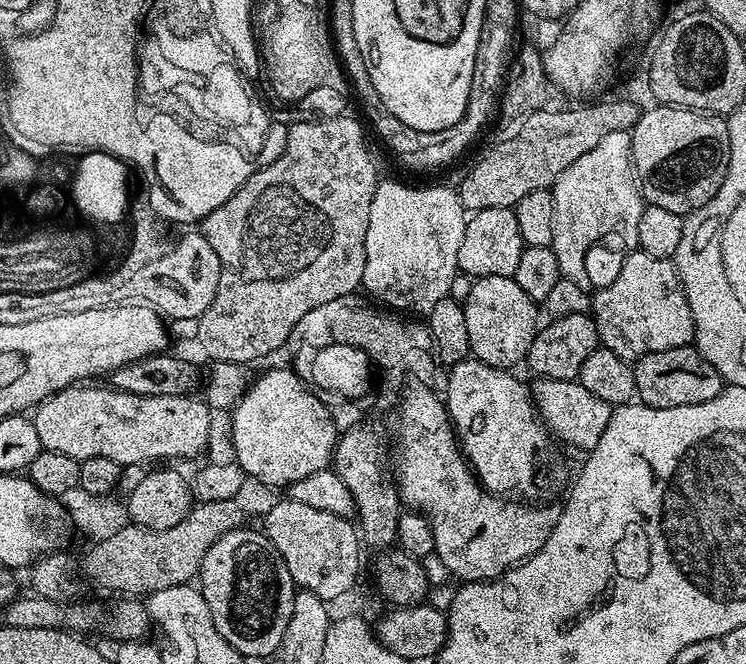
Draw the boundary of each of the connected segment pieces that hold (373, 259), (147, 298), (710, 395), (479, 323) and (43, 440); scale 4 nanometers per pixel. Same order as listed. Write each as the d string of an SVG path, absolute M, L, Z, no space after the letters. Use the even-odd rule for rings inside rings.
M388 180L385 184L383 181L376 185L374 202L370 202L370 226L366 226L366 266L362 288L373 301L389 309L405 308L408 311L405 313L408 314L427 314L439 299L448 296L450 282L454 282L466 210L460 201L459 191L448 186L439 187L411 188L410 185L399 184L396 180Z
M188 230L184 237L172 249L161 251L142 270L138 270L134 281L135 299L155 308L161 317L169 321L178 318L199 318L214 302L214 294L218 294L218 278L220 263L218 254L214 254L214 246L206 242L203 231Z
M694 346L675 348L674 350L658 350L658 354L646 354L642 359L635 361L632 373L636 383L636 396L639 403L651 408L673 408L674 406L694 406L702 402L710 402L718 398L720 391L726 387L723 378L702 358L702 354Z
M482 276L473 279L470 294L462 302L462 305L466 316L471 355L475 359L495 368L512 370L515 369L514 366L519 360L521 363L527 357L538 331L538 323L536 324L536 308L538 308L538 304L537 301L530 298L530 294L526 294L522 290L522 286L518 286L518 282L513 277Z
M73 386L70 388L63 388L61 392L54 393L49 400L43 400L41 404L36 405L34 409L34 415L32 421L34 426L38 430L38 442L43 450L58 450L58 454L70 454L70 458L82 461L86 458L110 458L114 462L118 462L120 465L130 463L142 463L147 465L150 460L156 460L152 462L176 462L172 460L188 460L191 456L196 456L204 447L208 444L208 439L212 436L212 417L213 413L210 411L208 405L203 399L200 399L195 395L190 396L163 396L162 398L150 398L149 396L143 396L142 394L126 394L120 392L117 388L111 386L103 386L104 388L84 388L88 386Z

